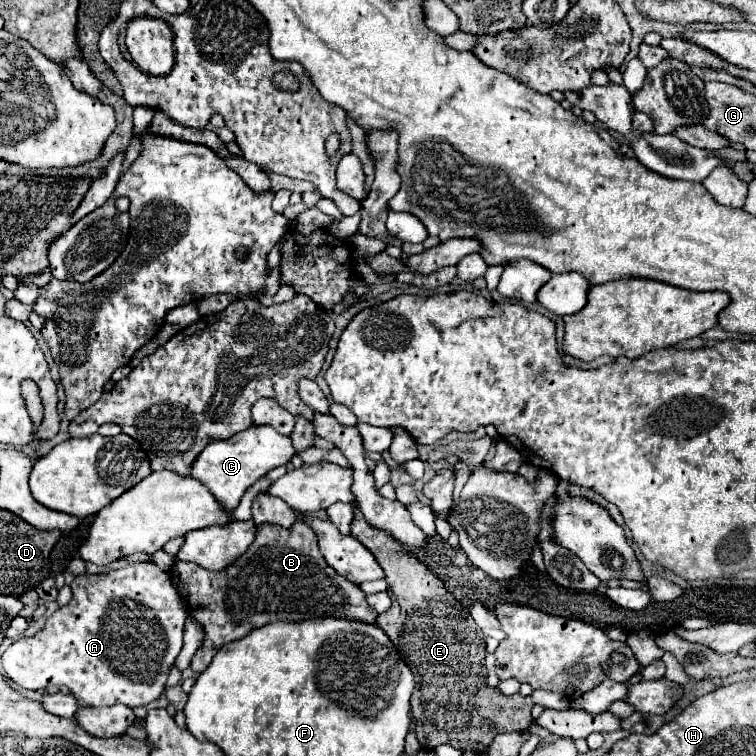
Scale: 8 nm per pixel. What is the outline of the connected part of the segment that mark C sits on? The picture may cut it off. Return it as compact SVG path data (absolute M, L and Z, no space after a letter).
M251 426L245 432L237 432L237 436L209 444L193 462L191 476L201 480L227 512L233 512L253 482L263 478L269 470L291 462L293 456L295 448L291 444L291 436L281 436L269 426Z

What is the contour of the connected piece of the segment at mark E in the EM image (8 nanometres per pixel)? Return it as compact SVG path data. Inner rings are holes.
M355 510L351 534L371 550L385 572L393 606L377 616L377 626L389 636L401 660L405 660L415 674L411 712L421 746L433 750L439 744L451 744L463 752L471 750L481 754L499 732L521 732L529 728L533 722L531 698L521 694L503 696L499 690L485 684L485 636L471 614L457 604L457 598L445 588L443 580L415 560L405 544L367 524L361 510ZM461 660L467 660L467 664L461 664ZM483 720L493 722L489 734L481 732Z

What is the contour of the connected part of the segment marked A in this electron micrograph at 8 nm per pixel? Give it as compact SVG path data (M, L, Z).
M151 562L127 564L111 574L81 574L71 582L73 596L67 606L55 610L41 632L31 638L13 642L3 654L3 672L25 690L41 690L47 686L67 686L77 698L79 706L113 706L125 704L129 708L145 706L163 694L165 680L173 668L173 658L147 658L149 662L135 662L135 656L177 656L183 644L183 626L187 610L179 598L169 574Z

